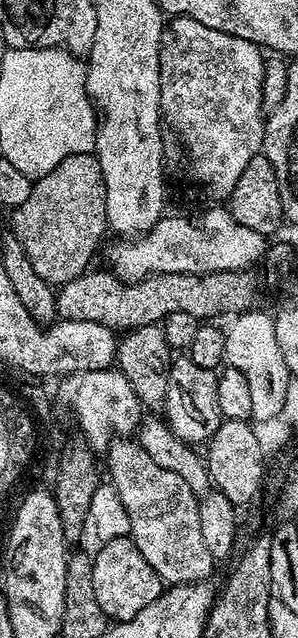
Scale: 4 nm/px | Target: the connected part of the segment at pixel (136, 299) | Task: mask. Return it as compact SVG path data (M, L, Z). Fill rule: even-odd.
M90 269L77 279L60 284L57 291L57 314L79 321L99 321L122 332L134 327L152 327L164 321L169 314L183 310L200 321L213 321L216 315L236 317L250 310L257 299L257 279L252 270L224 271L206 275L148 275L138 283L127 283L112 270Z

